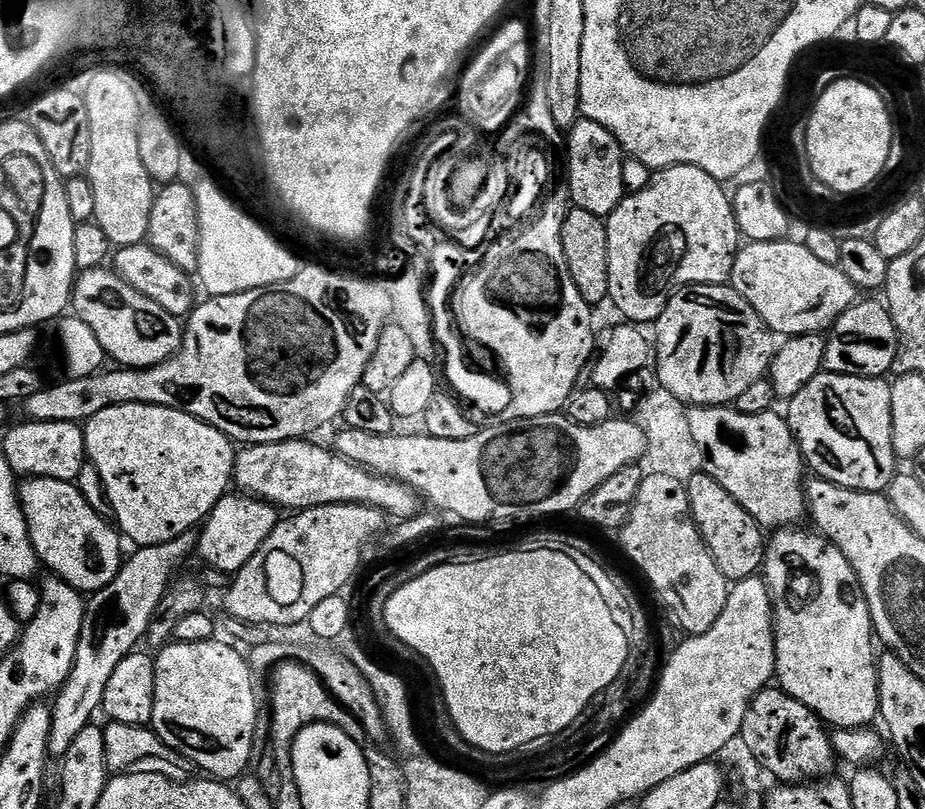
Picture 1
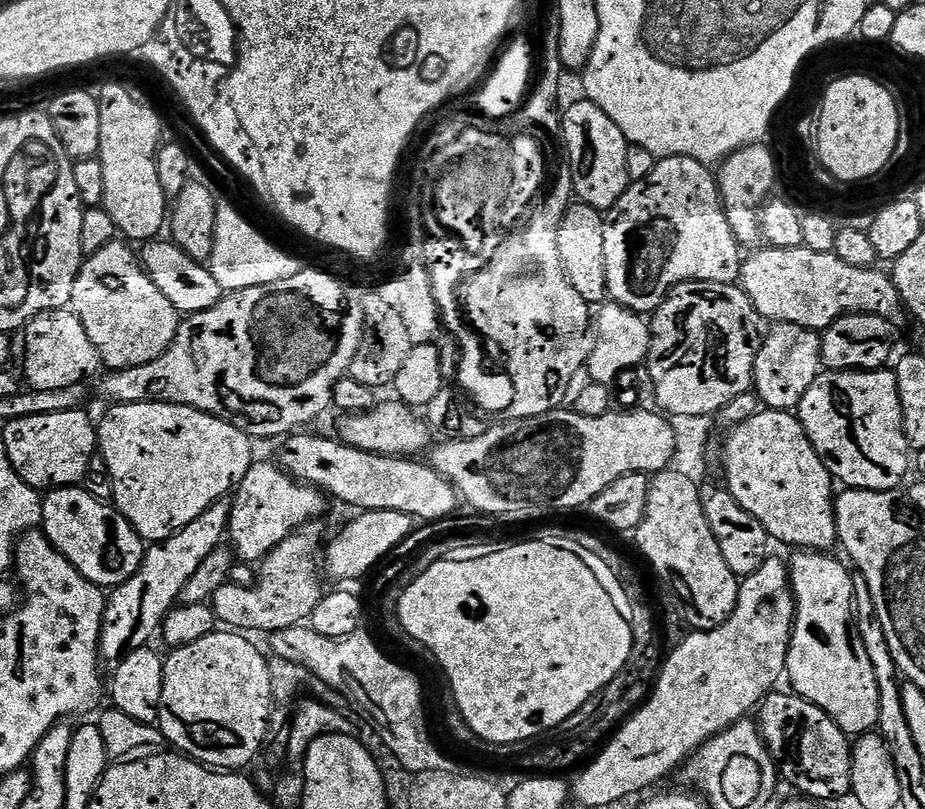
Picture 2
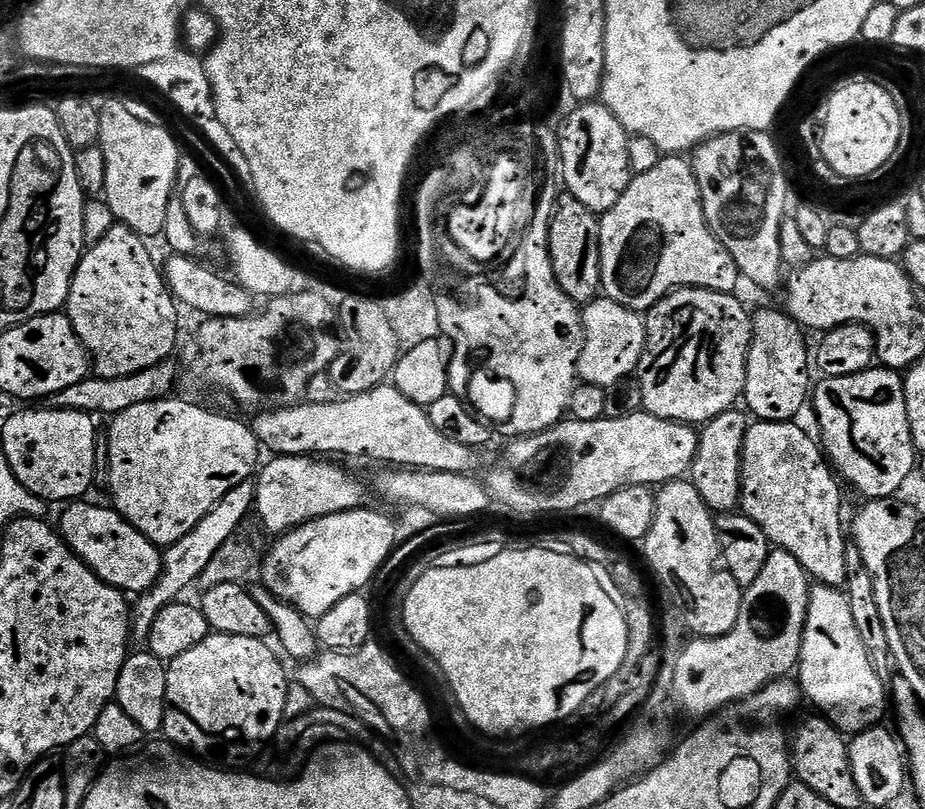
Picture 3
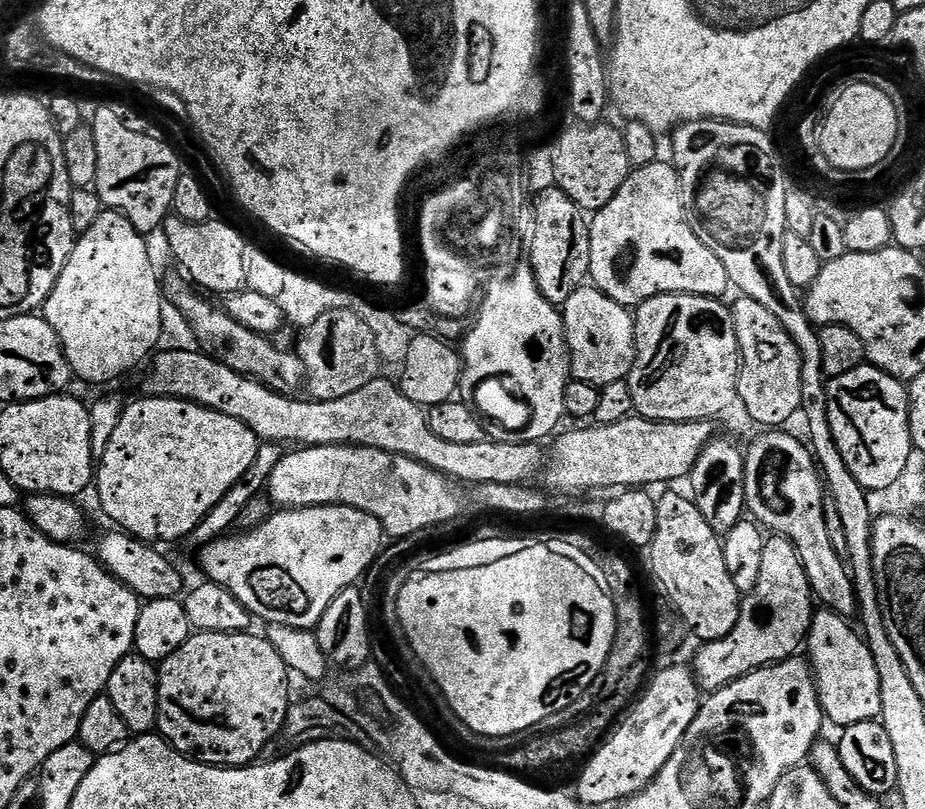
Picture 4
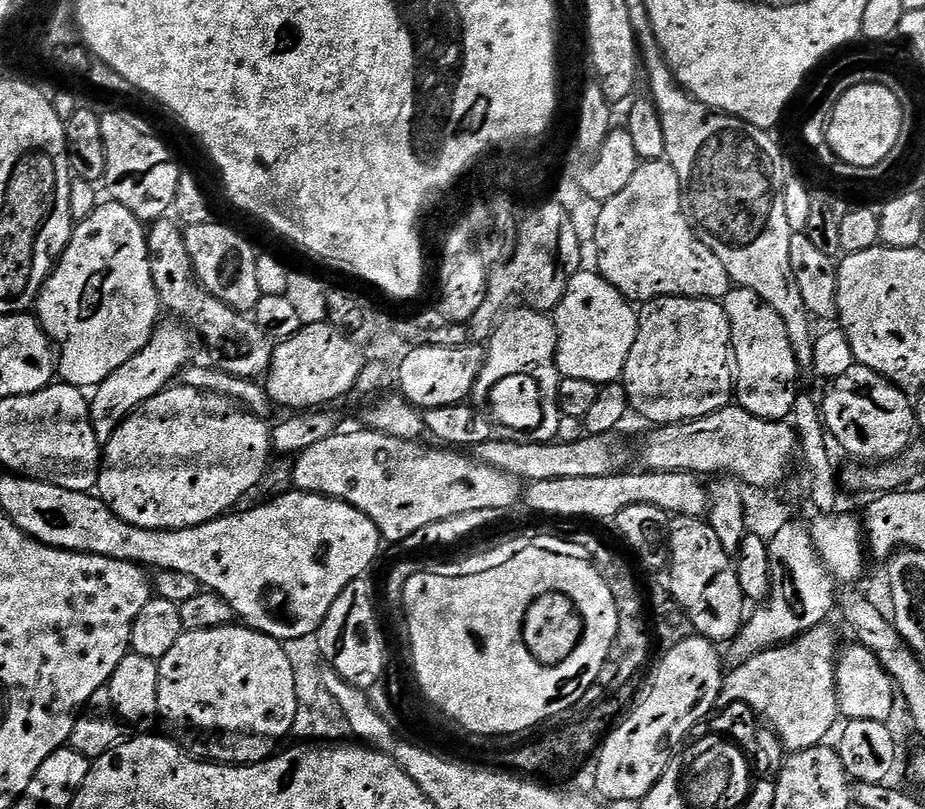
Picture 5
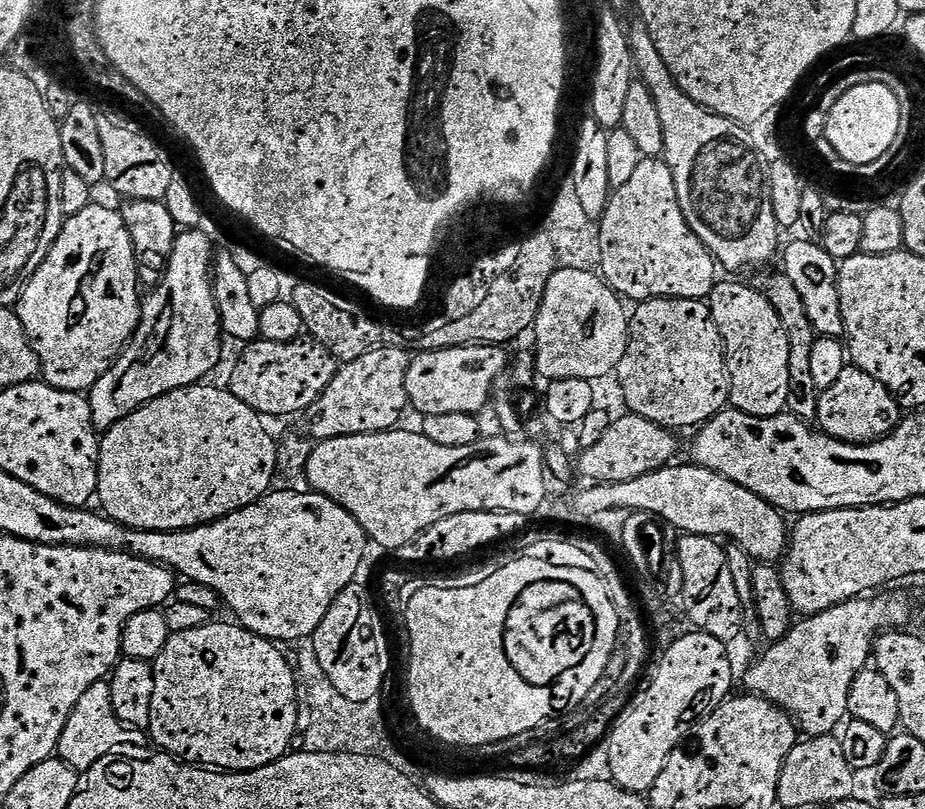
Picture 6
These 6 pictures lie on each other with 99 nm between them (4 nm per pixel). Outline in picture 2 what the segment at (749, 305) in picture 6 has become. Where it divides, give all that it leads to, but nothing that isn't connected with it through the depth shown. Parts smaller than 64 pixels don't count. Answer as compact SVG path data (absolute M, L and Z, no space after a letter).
M780 324L756 350L756 365L752 371L754 391L765 409L796 410L806 390L821 371L820 336L815 331L793 324Z

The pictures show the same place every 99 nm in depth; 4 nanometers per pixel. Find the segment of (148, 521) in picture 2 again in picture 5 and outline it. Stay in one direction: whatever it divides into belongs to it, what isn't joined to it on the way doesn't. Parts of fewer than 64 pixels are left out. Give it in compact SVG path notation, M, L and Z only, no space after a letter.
M169 386L130 412L103 445L98 495L118 518L150 530L193 528L217 520L239 505L236 503L268 468L268 456L273 455L272 433L269 425L260 420L259 415L241 410L215 392Z

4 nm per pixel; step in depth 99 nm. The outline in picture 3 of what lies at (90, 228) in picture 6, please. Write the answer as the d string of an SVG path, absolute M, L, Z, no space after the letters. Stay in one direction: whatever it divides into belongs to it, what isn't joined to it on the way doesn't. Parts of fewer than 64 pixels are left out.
M117 226L96 244L91 245L80 257L80 265L72 279L66 314L88 351L95 375L102 378L122 378L126 374L138 374L150 366L169 359L176 348L176 335L181 335L177 314L178 301L164 283L162 268L154 264L147 253L145 237L129 228Z

